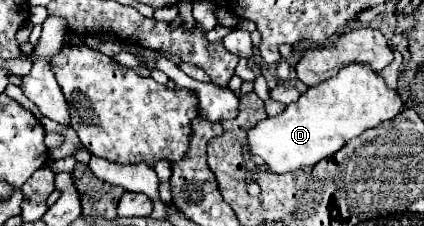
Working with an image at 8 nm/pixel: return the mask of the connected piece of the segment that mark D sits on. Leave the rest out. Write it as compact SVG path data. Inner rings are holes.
M348 65L338 71L336 77L330 77L306 93L298 101L286 105L286 109L276 117L266 117L252 129L248 129L246 145L242 147L246 163L246 187L251 196L258 196L260 187L252 177L258 173L254 157L260 157L266 163L270 173L288 173L302 167L314 167L322 159L328 159L340 151L350 139L362 135L366 129L378 127L382 121L396 117L404 109L402 97L392 91L384 79L374 73L368 65Z

